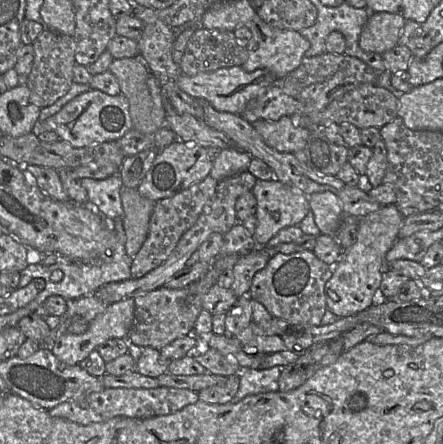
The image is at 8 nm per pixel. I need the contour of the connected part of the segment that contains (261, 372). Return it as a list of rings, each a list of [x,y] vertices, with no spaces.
[[[274,366],[268,369],[240,369],[239,387],[229,403],[236,403],[250,395],[278,391],[278,379],[282,368]]]

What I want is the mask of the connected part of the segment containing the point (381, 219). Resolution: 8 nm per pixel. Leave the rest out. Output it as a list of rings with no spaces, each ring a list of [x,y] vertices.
[[[390,204],[358,220],[357,239],[349,249],[342,251],[324,288],[327,308],[337,317],[357,314],[375,304],[383,271],[388,268],[386,254],[398,240],[404,218],[396,205]]]

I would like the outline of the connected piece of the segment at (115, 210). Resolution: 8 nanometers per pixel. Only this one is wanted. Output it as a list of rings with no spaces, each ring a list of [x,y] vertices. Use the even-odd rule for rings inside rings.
[[[115,173],[106,179],[81,179],[81,184],[88,195],[88,205],[94,208],[103,218],[113,219],[113,231],[116,235],[116,219],[122,217],[123,209],[120,189],[123,184],[120,176]]]

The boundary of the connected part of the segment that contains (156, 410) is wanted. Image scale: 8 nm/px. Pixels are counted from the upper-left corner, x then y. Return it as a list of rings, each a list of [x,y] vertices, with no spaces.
[[[156,387],[145,388],[104,388],[94,392],[78,403],[64,402],[48,410],[52,417],[63,418],[81,425],[104,422],[115,417],[147,419],[175,413],[185,406],[199,401],[197,393],[187,389]]]

